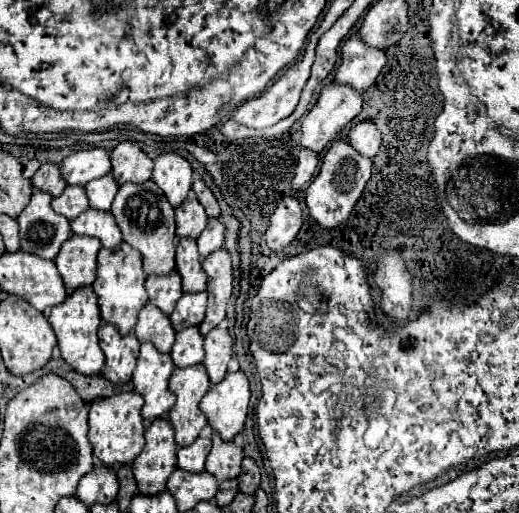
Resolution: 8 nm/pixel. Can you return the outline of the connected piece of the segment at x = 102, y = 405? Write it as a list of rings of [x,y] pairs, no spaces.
[[[135,390],[119,392],[107,398],[95,398],[89,404],[89,442],[93,446],[93,454],[105,464],[105,466],[121,466],[131,464],[133,458],[143,450],[145,446],[145,424],[141,418],[143,398]]]

